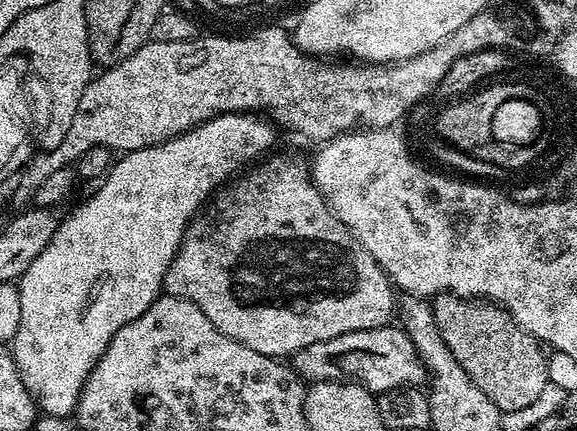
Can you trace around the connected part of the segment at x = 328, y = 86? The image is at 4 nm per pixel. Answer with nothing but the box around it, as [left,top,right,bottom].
[18,26,463,201]

